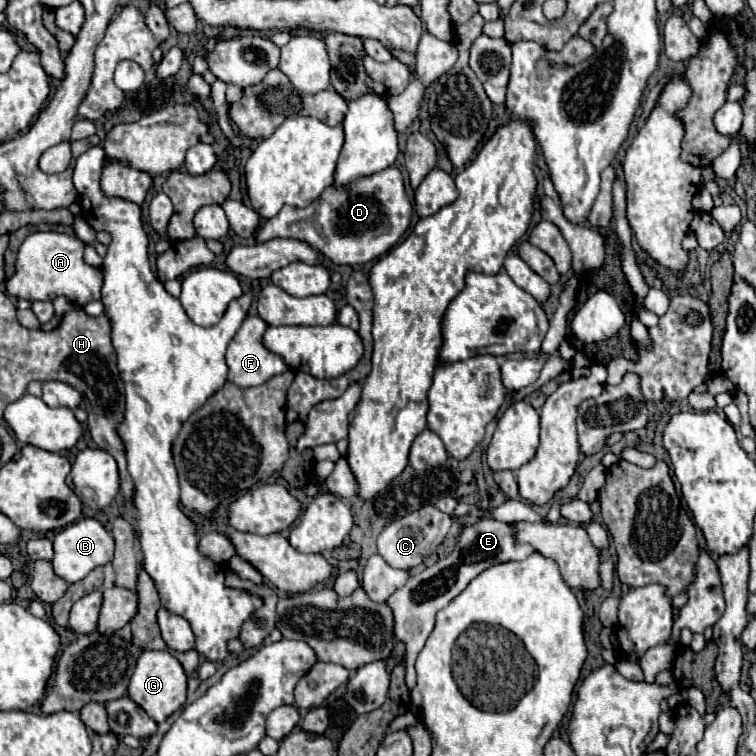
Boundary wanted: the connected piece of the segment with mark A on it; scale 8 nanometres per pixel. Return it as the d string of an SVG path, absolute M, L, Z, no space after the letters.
M32 233L26 237L18 251L16 273L6 281L6 293L16 299L28 301L54 301L56 297L66 297L76 307L84 307L92 299L100 299L102 271L84 263L84 243L78 237L68 237L64 233Z

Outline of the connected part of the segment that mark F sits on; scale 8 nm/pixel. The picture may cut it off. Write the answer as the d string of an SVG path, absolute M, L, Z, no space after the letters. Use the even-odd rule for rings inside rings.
M248 315L242 323L242 327L238 329L238 333L234 335L234 339L228 345L226 351L226 363L230 367L228 371L228 381L238 385L238 387L254 387L254 385L262 385L266 383L270 377L288 371L288 365L284 363L284 359L276 353L272 353L270 349L264 347L264 331L268 329L268 323L262 321L258 315Z

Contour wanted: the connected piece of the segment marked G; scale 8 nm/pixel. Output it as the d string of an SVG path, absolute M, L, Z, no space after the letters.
M142 651L130 679L128 697L134 699L156 723L166 721L186 701L186 673L178 659L168 651Z

